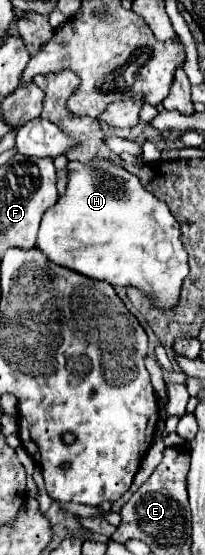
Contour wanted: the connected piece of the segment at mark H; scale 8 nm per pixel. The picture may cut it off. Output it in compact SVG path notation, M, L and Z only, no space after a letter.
M92 160L92 162L68 162L68 170L70 170L70 180L68 180L68 188L66 188L66 194L58 198L58 202L44 214L42 222L40 222L40 230L38 230L38 248L42 250L44 256L48 256L50 262L58 264L58 266L64 266L64 268L70 268L82 276L88 276L88 278L94 278L94 280L104 280L112 286L120 284L120 286L136 286L140 288L144 294L148 294L156 306L160 308L170 308L178 302L178 296L180 296L180 288L182 288L182 280L188 276L188 254L180 242L180 226L176 222L176 218L170 214L168 206L164 202L160 202L158 198L154 198L154 194L150 194L136 176L132 176L130 172L126 172L124 168L112 164L110 160Z

